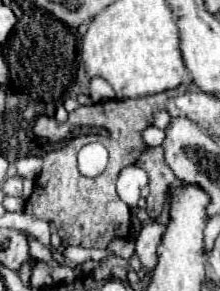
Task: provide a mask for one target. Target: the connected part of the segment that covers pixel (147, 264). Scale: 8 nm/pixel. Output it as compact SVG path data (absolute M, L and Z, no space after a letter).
M146 223L142 225L138 237L136 237L136 255L142 261L142 267L152 271L156 267L156 247L160 243L160 237L164 233L164 225L162 223Z

